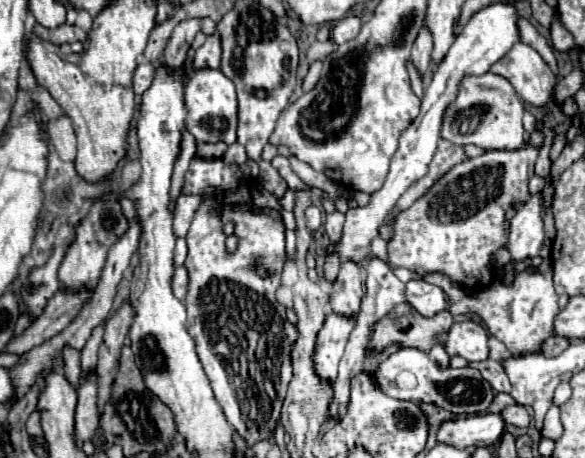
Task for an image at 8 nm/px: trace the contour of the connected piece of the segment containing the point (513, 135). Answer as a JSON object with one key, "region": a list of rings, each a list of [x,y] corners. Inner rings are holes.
{"region":[[[484,73],[478,77],[462,77],[458,97],[446,107],[442,121],[442,137],[454,145],[478,145],[484,149],[518,149],[522,147],[522,113],[524,103],[518,99],[514,87],[500,75]]]}

